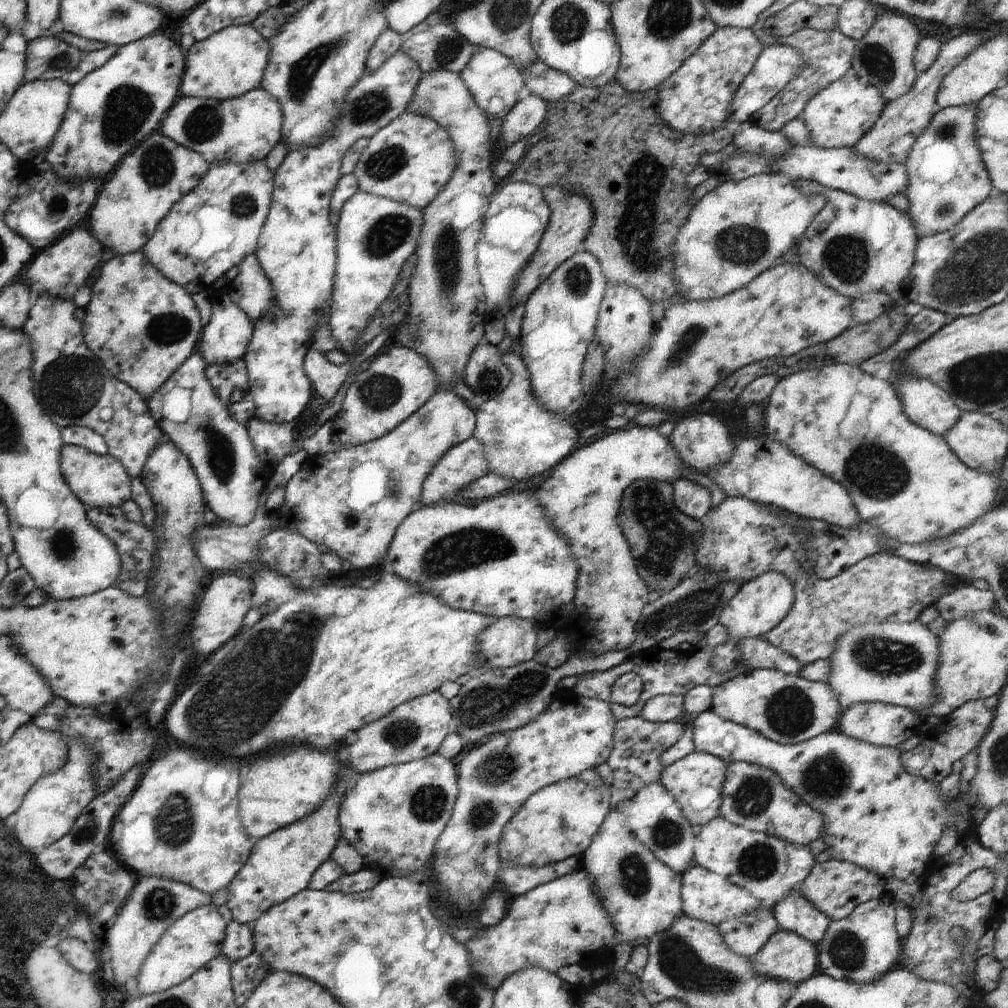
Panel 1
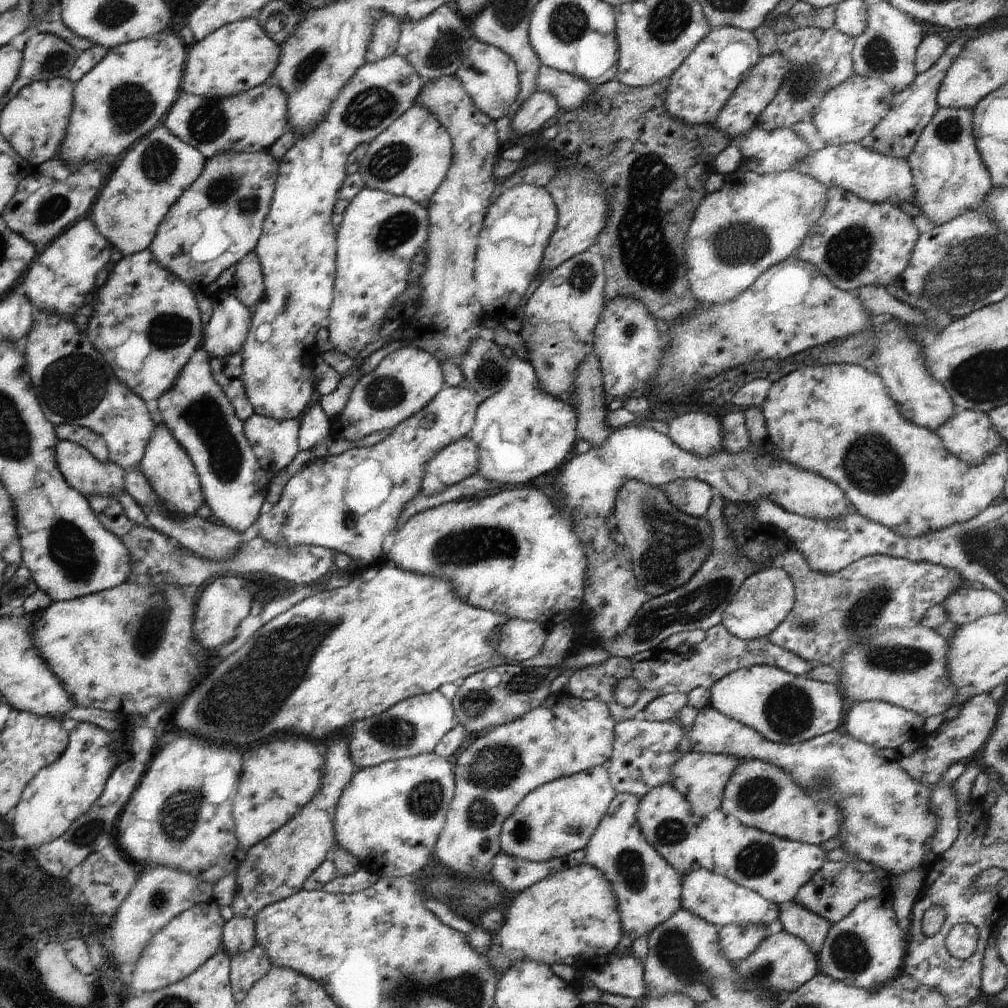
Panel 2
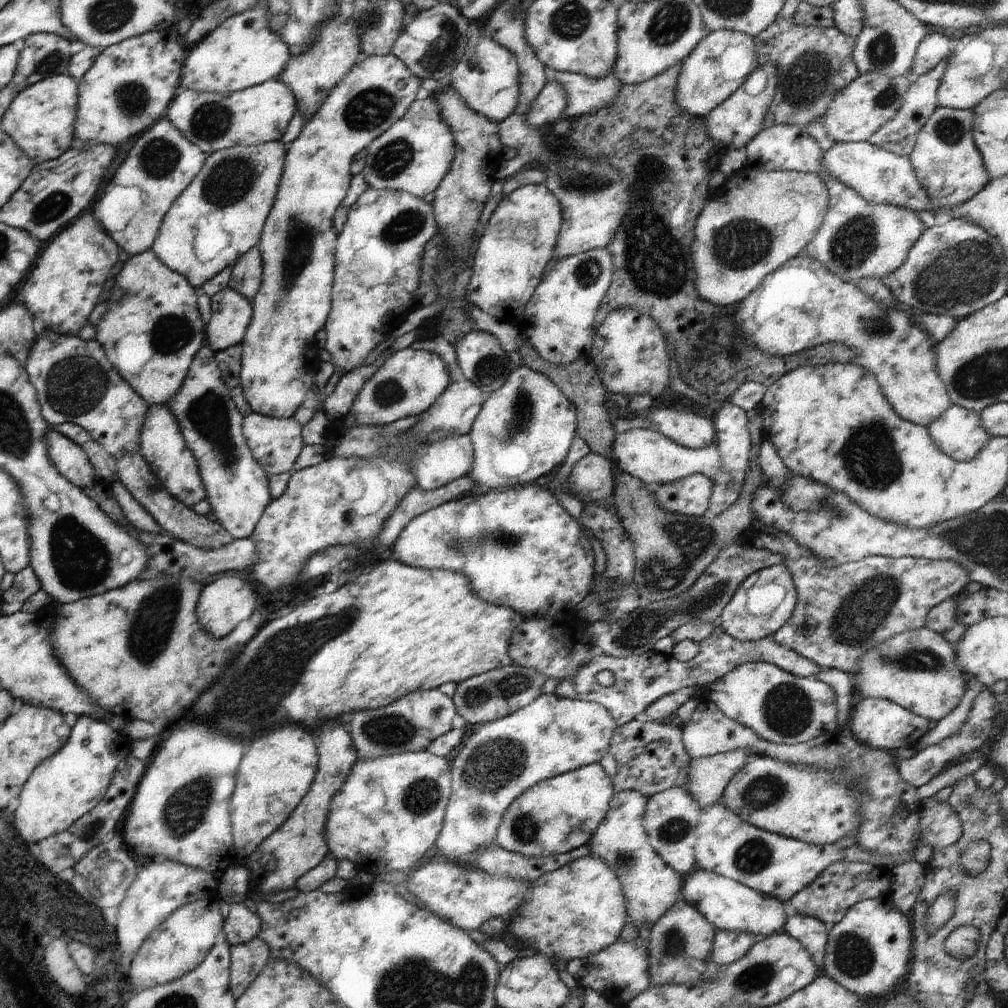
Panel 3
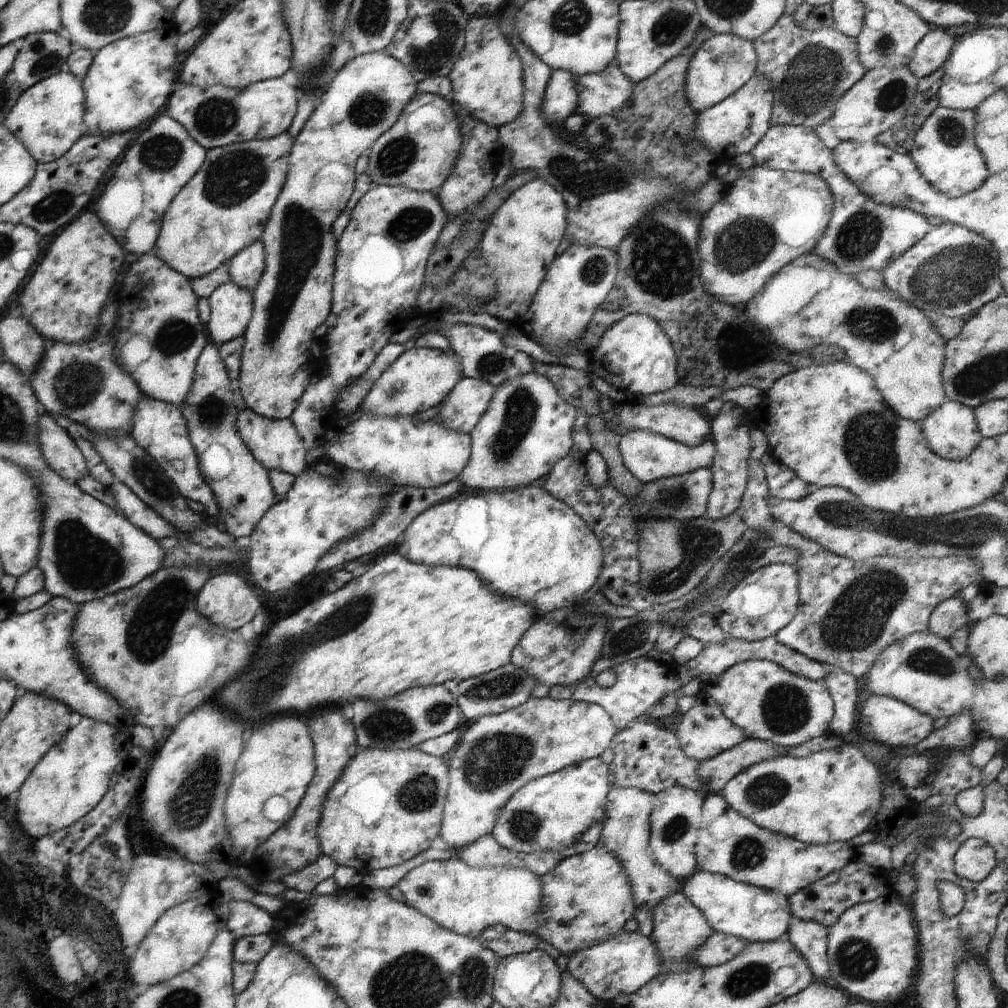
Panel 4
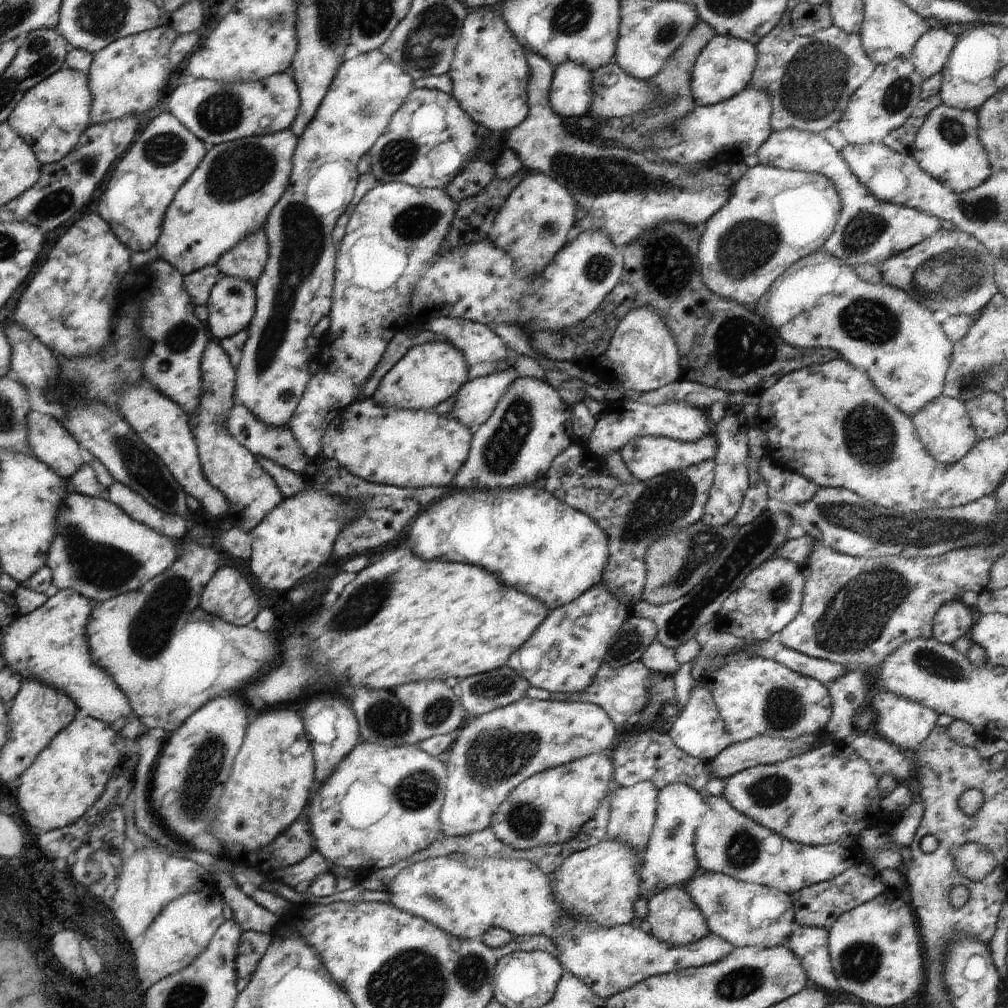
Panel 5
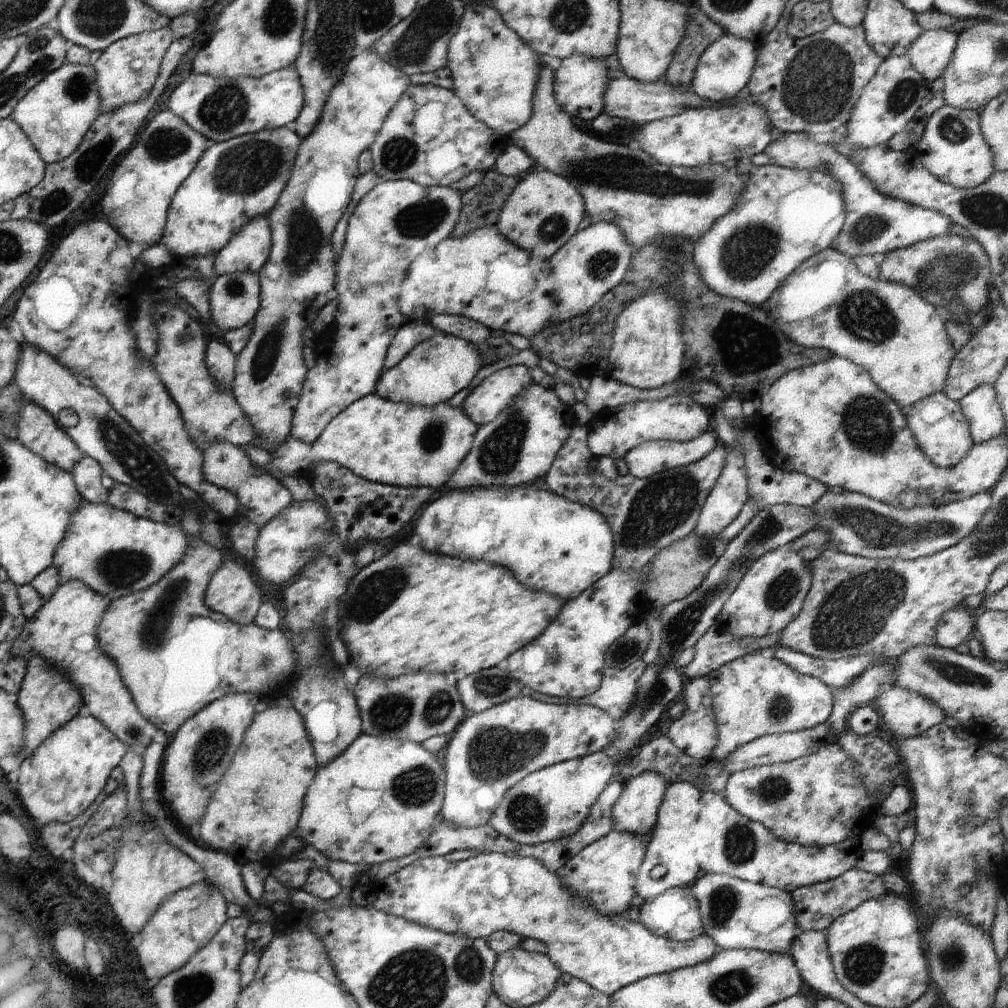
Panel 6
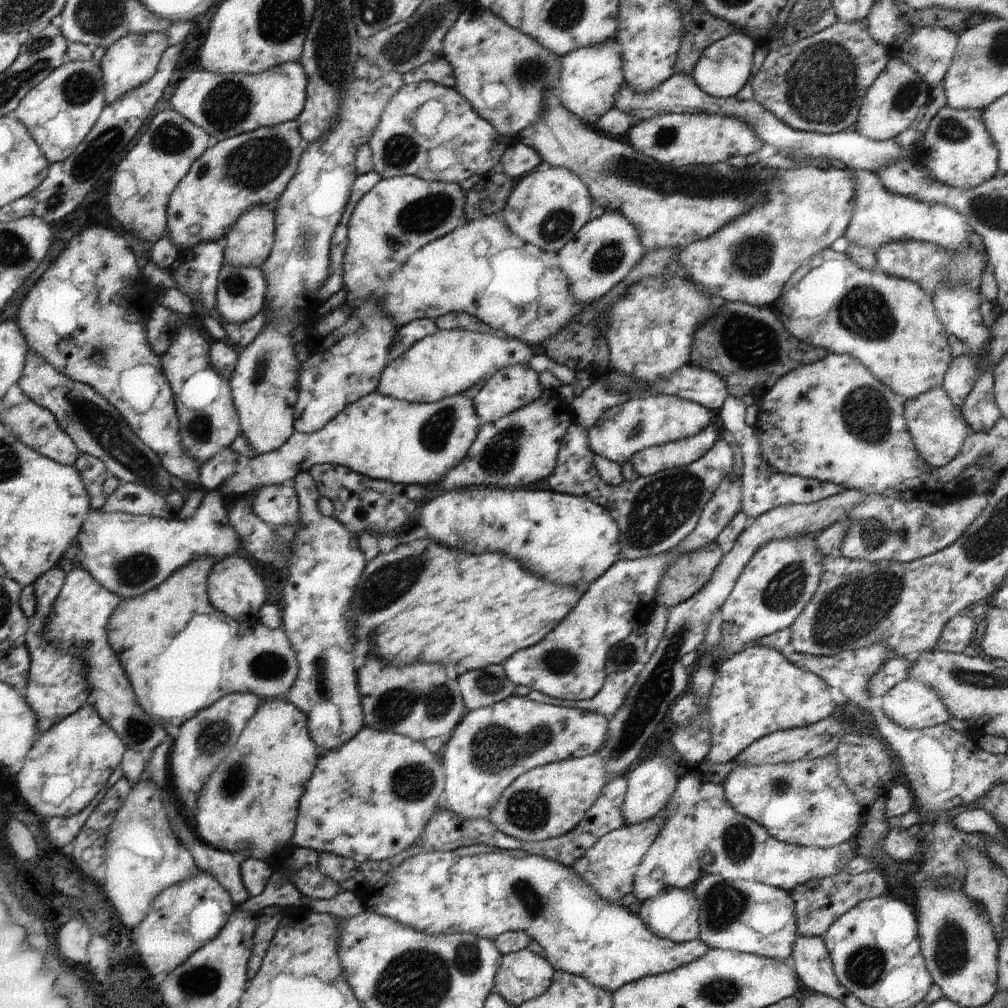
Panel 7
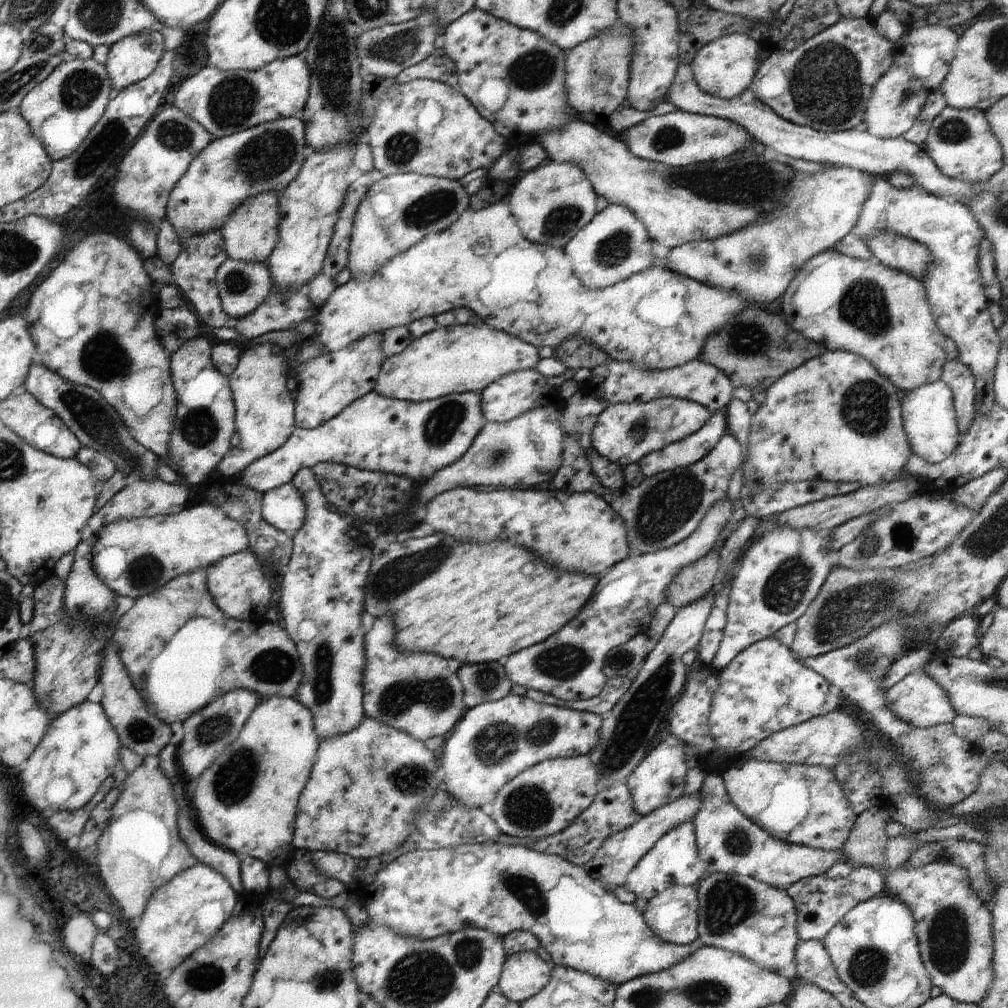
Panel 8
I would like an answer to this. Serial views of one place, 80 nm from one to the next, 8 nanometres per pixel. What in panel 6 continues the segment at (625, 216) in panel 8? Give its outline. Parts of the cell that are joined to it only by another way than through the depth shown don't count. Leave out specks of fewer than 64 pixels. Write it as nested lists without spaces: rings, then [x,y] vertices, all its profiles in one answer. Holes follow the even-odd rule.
[[[612,222],[592,223],[572,236],[550,259],[550,270],[558,284],[554,290],[557,306],[552,310],[550,325],[582,316],[596,306],[607,291],[624,281],[636,250],[638,248],[632,246],[624,238],[624,232]]]

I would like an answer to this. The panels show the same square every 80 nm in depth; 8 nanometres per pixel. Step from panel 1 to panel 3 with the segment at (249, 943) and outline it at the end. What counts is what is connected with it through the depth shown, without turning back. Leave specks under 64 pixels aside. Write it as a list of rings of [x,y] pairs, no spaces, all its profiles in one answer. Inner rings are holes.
[[[246,902],[230,904],[230,914],[225,919],[222,931],[231,947],[244,944],[252,938],[259,937],[264,924],[263,919],[256,914],[254,908]]]

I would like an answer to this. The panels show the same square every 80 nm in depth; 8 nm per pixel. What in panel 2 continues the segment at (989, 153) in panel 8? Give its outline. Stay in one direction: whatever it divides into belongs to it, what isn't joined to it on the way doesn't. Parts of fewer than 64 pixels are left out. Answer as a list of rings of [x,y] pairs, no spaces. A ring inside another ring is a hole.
[[[939,107],[906,159],[914,178],[914,205],[934,227],[950,222],[967,210],[980,207],[988,190],[994,187],[976,148],[972,112],[973,109]]]

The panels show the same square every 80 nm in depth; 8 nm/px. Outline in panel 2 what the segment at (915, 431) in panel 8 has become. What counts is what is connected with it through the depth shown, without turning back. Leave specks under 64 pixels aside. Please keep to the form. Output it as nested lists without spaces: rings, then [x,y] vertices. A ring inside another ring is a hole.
[[[956,410],[955,413],[941,426],[934,431],[944,443],[946,450],[959,458],[962,462],[965,462],[966,465],[978,466],[981,465],[989,456],[992,456],[997,452],[999,447],[1003,444],[1006,446],[1006,440],[1004,440],[999,434],[998,431],[992,426],[988,415],[983,412],[974,412],[969,410]]]

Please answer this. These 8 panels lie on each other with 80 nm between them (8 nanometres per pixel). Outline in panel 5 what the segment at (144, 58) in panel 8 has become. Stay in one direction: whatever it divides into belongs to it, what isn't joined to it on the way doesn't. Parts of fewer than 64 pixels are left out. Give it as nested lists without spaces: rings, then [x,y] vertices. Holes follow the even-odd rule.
[[[168,24],[149,31],[124,37],[93,54],[88,70],[88,86],[92,92],[92,124],[120,120],[130,114],[152,110],[164,98],[170,74],[169,52],[178,33]]]

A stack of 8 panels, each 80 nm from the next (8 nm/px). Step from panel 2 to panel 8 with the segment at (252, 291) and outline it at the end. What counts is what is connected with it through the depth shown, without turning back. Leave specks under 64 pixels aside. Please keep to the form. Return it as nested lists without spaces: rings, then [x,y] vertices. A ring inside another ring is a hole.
[[[276,193],[256,194],[246,198],[220,226],[219,232],[224,240],[228,258],[243,262],[262,262],[270,257],[280,240],[278,224],[280,219],[278,198]]]

